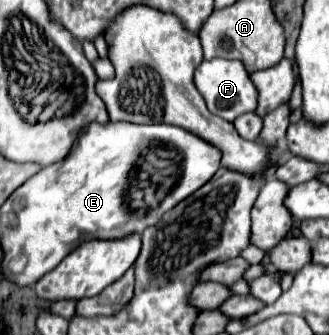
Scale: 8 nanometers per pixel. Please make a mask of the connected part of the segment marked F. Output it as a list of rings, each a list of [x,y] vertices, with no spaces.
[[[214,58],[208,62],[204,60],[198,66],[198,74],[194,74],[194,84],[202,94],[202,98],[206,100],[208,110],[228,122],[234,122],[238,116],[252,112],[256,108],[258,92],[250,80],[250,74],[238,60],[226,60],[226,58]]]

